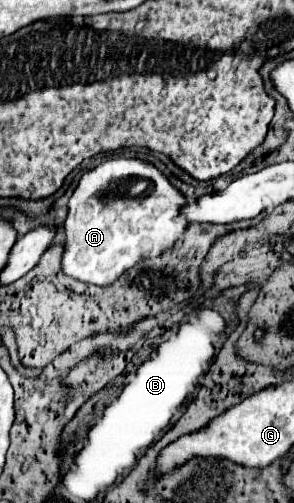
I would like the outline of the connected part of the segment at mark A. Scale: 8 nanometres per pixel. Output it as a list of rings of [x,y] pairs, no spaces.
[[[115,157],[83,173],[69,199],[61,271],[77,281],[107,287],[145,259],[157,259],[189,229],[181,209],[189,199],[153,163]]]

